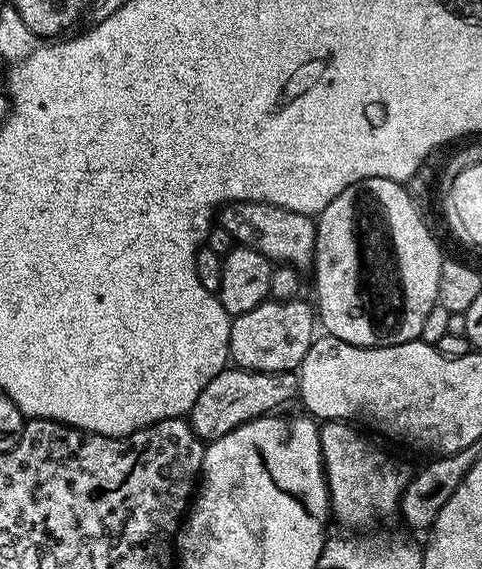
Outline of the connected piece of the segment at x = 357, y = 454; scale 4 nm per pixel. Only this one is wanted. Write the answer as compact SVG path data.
M328 420L317 429L318 441L322 444L322 462L324 465L324 484L328 489L328 508L346 528L366 528L385 516L399 511L402 495L412 477L412 468L393 460L378 444L373 444L353 423L345 420Z

